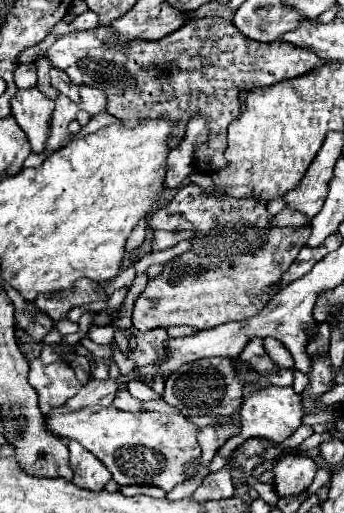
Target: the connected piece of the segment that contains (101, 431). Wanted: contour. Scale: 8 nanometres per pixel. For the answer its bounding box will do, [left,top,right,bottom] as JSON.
[46,406,210,492]

